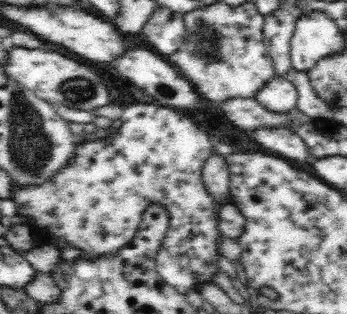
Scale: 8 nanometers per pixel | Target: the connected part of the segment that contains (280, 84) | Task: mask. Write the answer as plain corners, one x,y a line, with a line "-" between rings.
278,75
256,95
256,100
262,105
280,112
292,112
297,109
297,99
296,86

